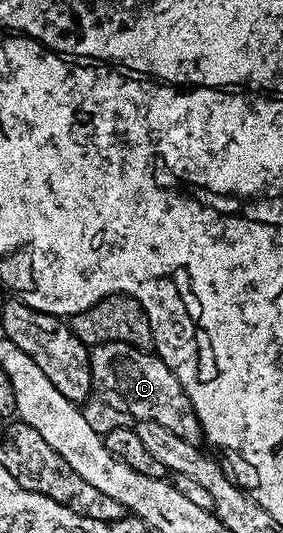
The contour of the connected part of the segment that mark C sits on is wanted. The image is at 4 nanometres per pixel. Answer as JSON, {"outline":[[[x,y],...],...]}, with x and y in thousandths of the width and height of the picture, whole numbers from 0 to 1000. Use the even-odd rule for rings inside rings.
{"outline":[[[428,640],[357,644],[318,653],[318,660],[322,724],[360,737],[378,754],[456,775],[466,788],[548,790],[583,797],[587,805],[650,827],[700,833],[717,824],[717,807],[668,745],[640,730],[597,685],[583,685],[558,666]]]}

